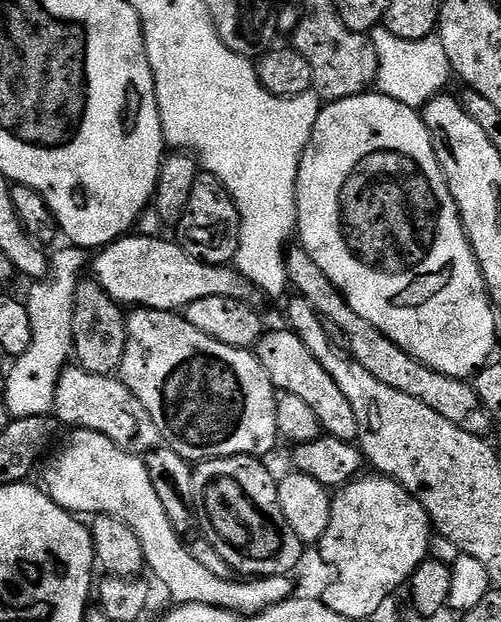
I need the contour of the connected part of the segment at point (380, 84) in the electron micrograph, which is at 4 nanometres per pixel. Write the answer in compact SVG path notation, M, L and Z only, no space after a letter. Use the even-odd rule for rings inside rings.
M381 29L376 32L375 42L379 57L375 87L380 94L408 107L421 109L430 99L442 94L448 88L445 86L448 85L449 79L451 80L453 67L449 63L447 49L443 49L440 38L403 41L403 37L395 37L390 31Z

